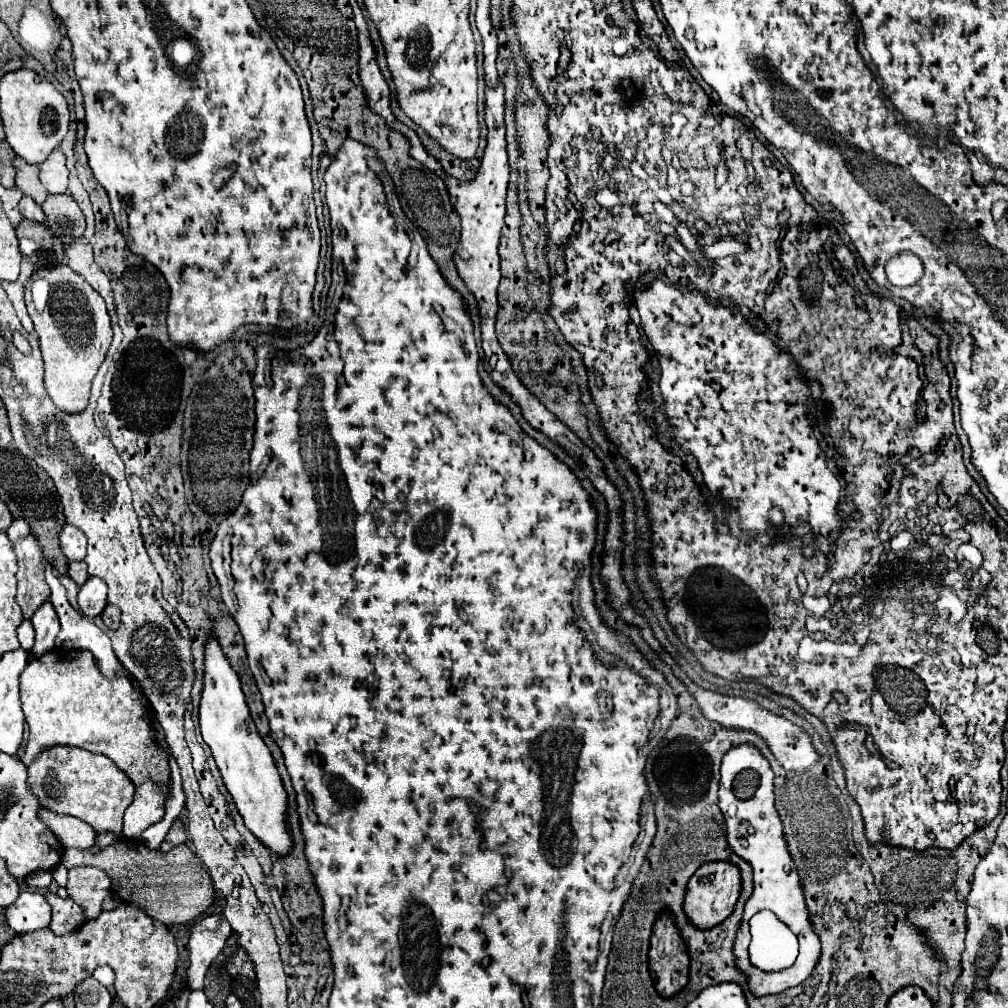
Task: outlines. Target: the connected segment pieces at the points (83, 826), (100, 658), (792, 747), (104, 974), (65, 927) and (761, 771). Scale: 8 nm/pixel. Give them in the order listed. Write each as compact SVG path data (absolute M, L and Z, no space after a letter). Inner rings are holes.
M47 809L41 811L41 817L43 817L43 823L47 823L55 831L55 835L59 837L65 849L67 847L89 849L96 843L96 832L85 821L79 821L77 817L57 815Z
M49 563L45 565L45 577L47 577L47 583L49 583L49 587L51 587L51 597L49 597L49 601L51 601L53 607L57 609L57 615L59 615L59 621L61 621L61 633L57 635L55 645L59 647L65 639L71 639L71 641L75 643L75 649L89 649L89 651L93 651L93 655L95 655L95 659L97 659L97 665L99 665L99 669L101 669L101 673L103 673L105 677L115 677L119 671L125 671L125 669L121 667L119 659L117 659L115 653L113 653L111 639L107 637L107 633L105 633L103 629L99 629L89 617L85 617L83 613L79 613L77 609L71 607L71 603L67 601L67 595L65 595L65 587L63 587L63 585L59 583L59 579L53 575L53 567L51 567Z
M691 691L691 693L695 695L695 701L697 701L701 713L709 721L715 721L725 729L743 729L743 731L757 733L767 743L767 747L771 749L771 753L775 755L775 759L779 761L779 765L785 771L807 769L807 767L811 767L813 763L817 763L821 759L815 753L809 735L801 727L789 723L787 719L783 719L783 717L771 713L771 711L765 711L761 705L753 705L751 699L721 695L721 693L715 693L715 691Z
M97 967L95 973L93 973L93 977L95 977L101 985L111 987L111 985L113 985L113 979L115 979L115 973L111 971L111 967Z
M45 891L43 895L47 895L47 901L53 909L53 919L49 927L55 935L73 933L83 925L83 909L75 901L71 901L69 897L61 899L59 895L49 893L49 891Z
M739 745L727 751L721 765L721 781L719 781L719 809L725 819L727 829L727 845L735 855L745 859L753 867L753 893L745 903L741 927L735 937L733 957L739 971L747 977L747 985L751 995L777 995L789 987L803 983L819 961L821 943L815 931L811 929L809 911L805 907L803 889L799 885L799 875L795 871L795 863L787 855L787 843L783 839L783 825L779 823L779 815L775 811L775 795L773 795L773 771L769 761L759 753L753 745ZM761 909L771 909L799 939L799 957L793 967L787 971L779 971L775 975L763 975L763 971L755 971L751 963L747 963L747 943L751 935L747 935L747 921Z

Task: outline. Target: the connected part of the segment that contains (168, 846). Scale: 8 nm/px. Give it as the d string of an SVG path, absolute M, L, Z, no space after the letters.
M175 821L173 827L171 827L171 831L167 833L165 843L161 845L161 851L167 853L167 851L171 851L173 847L177 847L181 843L185 843L185 829L183 829L183 823L181 821Z

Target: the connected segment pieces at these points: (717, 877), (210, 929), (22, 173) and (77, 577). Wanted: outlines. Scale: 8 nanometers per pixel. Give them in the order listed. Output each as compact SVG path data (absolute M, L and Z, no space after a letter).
M703 863L687 883L683 911L693 927L697 927L701 931L711 929L711 927L719 925L723 919L727 919L727 915L731 915L735 901L739 897L739 891L741 891L741 879L739 879L739 869L735 865Z
M209 915L201 921L195 921L189 931L189 987L203 989L203 979L213 963L213 959L223 951L227 939L231 935L231 927L223 915Z
M19 157L13 159L13 167L17 169L15 187L19 191L23 191L25 195L33 197L33 201L37 205L41 205L45 201L45 197L47 197L47 191L39 183L39 167L37 165L31 165L31 163L27 163L25 159L19 159Z
M71 561L69 563L69 577L77 583L77 585L83 585L89 577L87 573L87 563L85 561Z

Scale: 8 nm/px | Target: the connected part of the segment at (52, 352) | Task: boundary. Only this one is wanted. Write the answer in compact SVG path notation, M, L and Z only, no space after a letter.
M69 265L43 269L35 277L45 277L51 285L51 295L41 313L35 309L31 299L31 287L25 289L27 311L39 335L39 345L45 361L45 389L59 409L67 413L83 411L89 399L91 379L95 377L111 345L113 331L109 313L101 295L97 295L95 289Z

